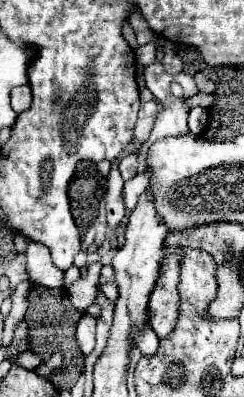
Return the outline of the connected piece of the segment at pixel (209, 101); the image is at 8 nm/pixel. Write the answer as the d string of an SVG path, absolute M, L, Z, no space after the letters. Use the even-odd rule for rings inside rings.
M198 93L195 96L191 97L189 101L187 101L187 105L189 105L189 107L211 107L213 103L215 103L214 95L206 93Z

